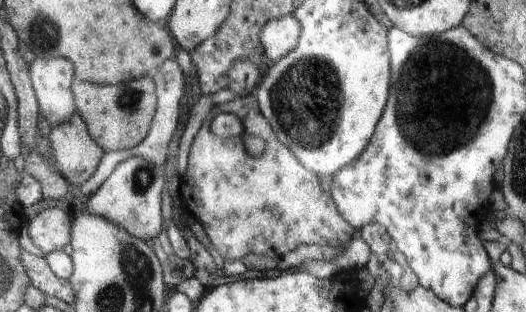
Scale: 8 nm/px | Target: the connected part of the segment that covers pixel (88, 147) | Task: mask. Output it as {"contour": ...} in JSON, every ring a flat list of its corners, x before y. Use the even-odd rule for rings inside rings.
{"contour":[[79,113,53,127,50,135,58,168,75,185,87,183,101,167,105,150,91,135,88,123]]}

